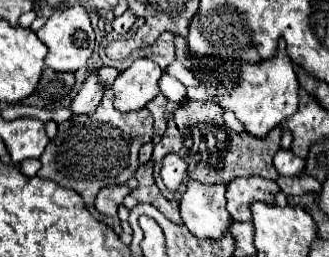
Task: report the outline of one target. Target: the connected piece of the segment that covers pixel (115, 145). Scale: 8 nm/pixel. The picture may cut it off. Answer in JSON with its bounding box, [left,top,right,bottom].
[37,89,153,235]

